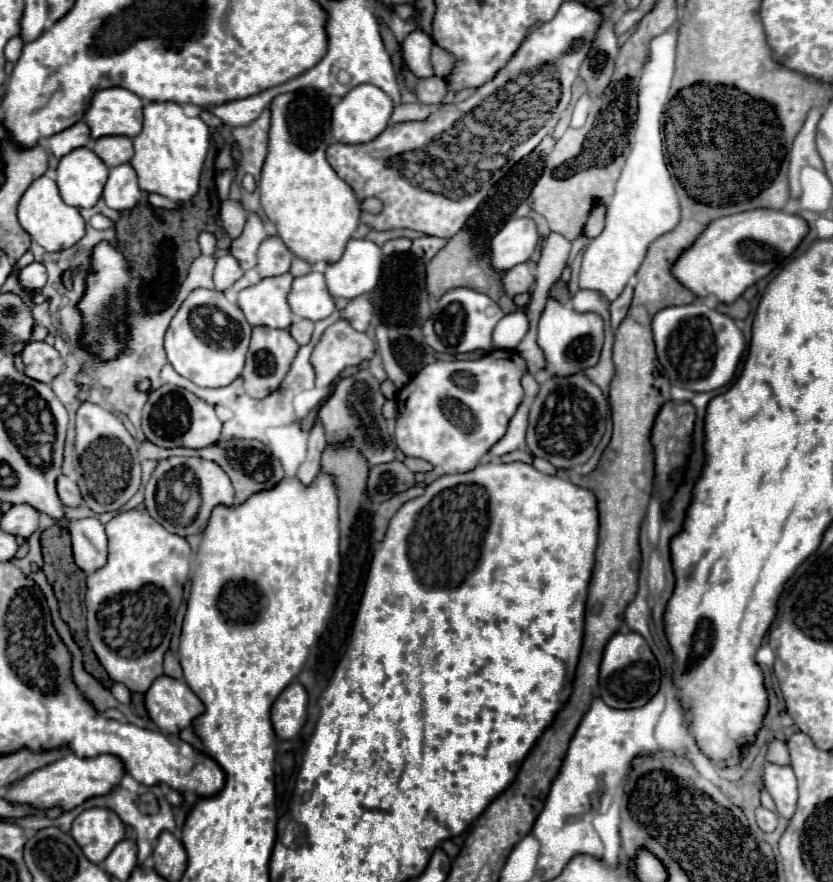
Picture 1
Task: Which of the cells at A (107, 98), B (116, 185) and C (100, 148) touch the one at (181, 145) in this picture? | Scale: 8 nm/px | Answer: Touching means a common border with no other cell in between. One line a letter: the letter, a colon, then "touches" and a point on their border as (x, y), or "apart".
A: touches (142, 121)
B: touches (136, 175)
C: touches (133, 149)

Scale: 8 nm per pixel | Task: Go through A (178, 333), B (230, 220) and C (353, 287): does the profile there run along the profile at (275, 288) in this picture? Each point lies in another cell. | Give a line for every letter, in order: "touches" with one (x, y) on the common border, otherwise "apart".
A: touches (236, 304)
B: apart
C: apart

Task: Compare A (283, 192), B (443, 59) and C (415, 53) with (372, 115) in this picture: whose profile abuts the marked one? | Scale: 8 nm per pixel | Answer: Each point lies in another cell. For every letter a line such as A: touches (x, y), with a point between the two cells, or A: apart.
A: touches (330, 125)
B: apart
C: apart

